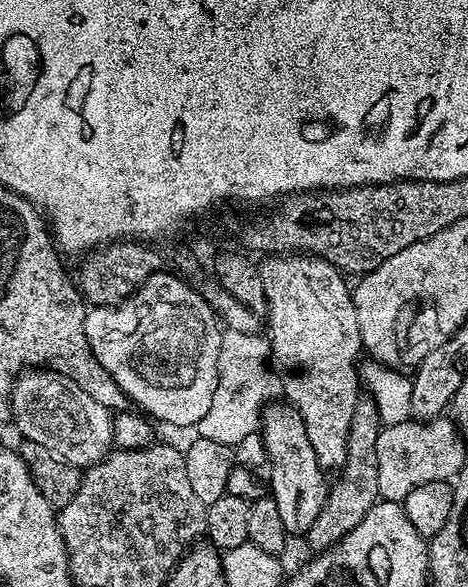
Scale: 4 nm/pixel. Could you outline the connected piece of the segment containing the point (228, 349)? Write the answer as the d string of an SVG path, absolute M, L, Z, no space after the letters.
M224 329L221 332L218 347L218 379L240 379L242 391L230 391L238 393L238 403L234 405L236 409L230 413L230 421L226 423L224 431L216 433L216 443L222 443L222 439L226 439L226 445L234 447L234 439L241 441L246 439L246 435L259 430L264 406L269 400L268 373L270 377L270 342L263 332L247 333L233 329Z

